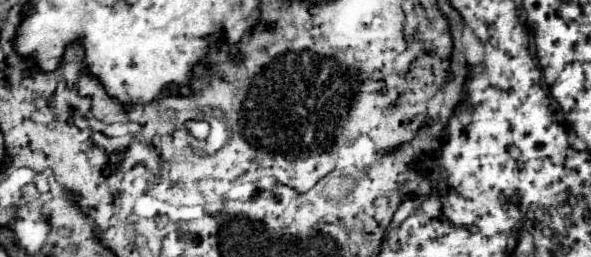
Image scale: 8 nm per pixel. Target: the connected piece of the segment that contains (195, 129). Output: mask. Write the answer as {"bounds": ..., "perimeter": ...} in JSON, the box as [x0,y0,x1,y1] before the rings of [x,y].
{"bounds":[185,120,209,140],"perimeter":[[[187,120],[185,122],[187,130],[191,136],[195,136],[197,140],[203,140],[209,136],[209,124],[207,122],[197,122],[197,120]]]}

